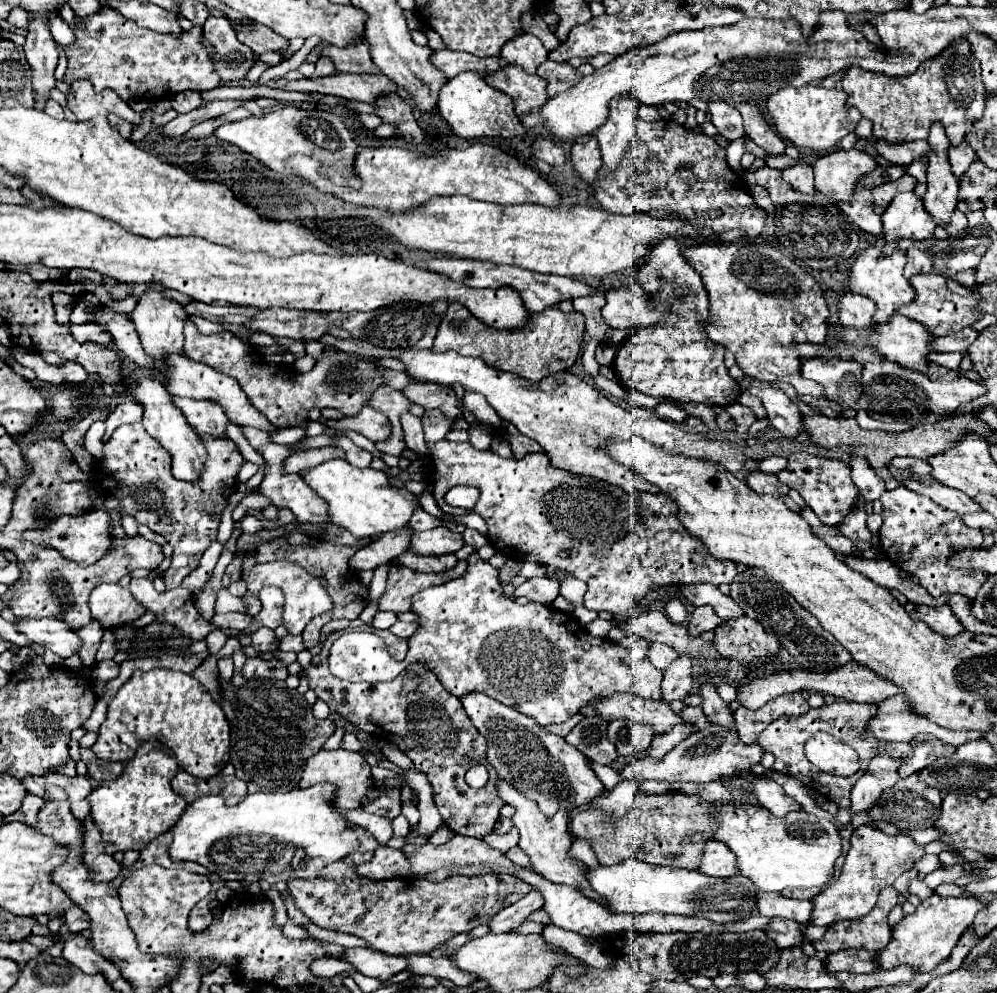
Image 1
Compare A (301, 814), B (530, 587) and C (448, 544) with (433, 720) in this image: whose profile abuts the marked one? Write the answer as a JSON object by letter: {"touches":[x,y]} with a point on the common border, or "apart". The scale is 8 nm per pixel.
{"A":"apart","B":"apart","C":"apart"}

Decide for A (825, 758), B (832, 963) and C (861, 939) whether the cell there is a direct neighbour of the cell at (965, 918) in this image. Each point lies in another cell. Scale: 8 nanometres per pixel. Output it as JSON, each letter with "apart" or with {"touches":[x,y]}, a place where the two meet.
{"A":"apart","B":{"touches":[876,962]},"C":{"touches":[888,942]}}

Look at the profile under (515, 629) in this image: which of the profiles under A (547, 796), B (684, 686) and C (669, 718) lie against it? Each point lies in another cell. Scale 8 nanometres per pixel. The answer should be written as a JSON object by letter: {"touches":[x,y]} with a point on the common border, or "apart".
{"A":{"touches":[507,705]},"B":{"touches":[661,684]},"C":{"touches":[626,692]}}

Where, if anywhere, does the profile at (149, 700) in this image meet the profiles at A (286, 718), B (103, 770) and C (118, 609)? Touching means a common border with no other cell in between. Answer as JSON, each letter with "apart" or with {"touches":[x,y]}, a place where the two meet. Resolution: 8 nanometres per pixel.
{"A":{"touches":[229,729]},"B":{"touches":[105,760]},"C":"apart"}

